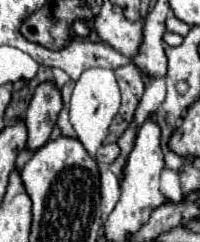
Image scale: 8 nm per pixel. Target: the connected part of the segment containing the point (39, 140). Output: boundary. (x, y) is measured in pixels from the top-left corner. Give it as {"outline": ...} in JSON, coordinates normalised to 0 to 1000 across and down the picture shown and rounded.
{"outline":[[[250,339],[200,347],[180,364],[180,388],[140,438],[130,479],[120,479],[120,512],[140,529],[130,612],[150,628],[210,612],[240,587],[300,446],[310,446],[300,372]]]}

